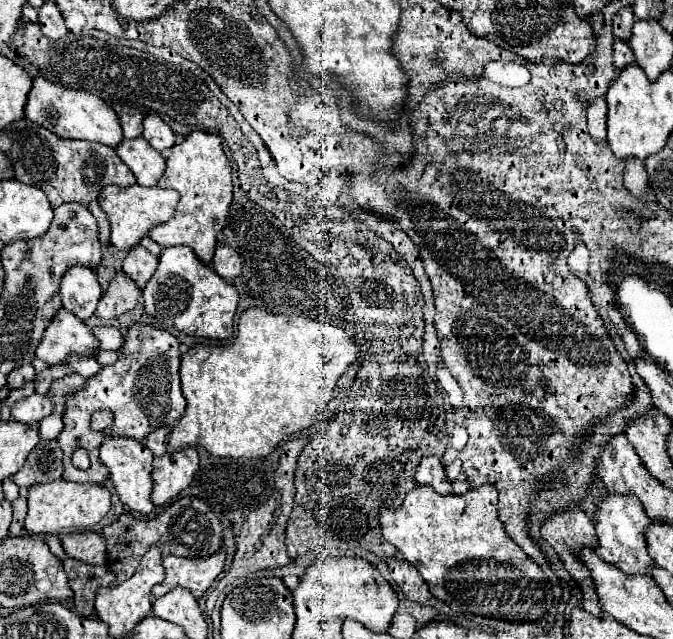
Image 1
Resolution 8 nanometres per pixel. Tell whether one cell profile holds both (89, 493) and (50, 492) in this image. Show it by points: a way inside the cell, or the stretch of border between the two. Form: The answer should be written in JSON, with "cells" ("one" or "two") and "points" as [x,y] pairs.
{"cells":"one","points":[[68,496]]}

